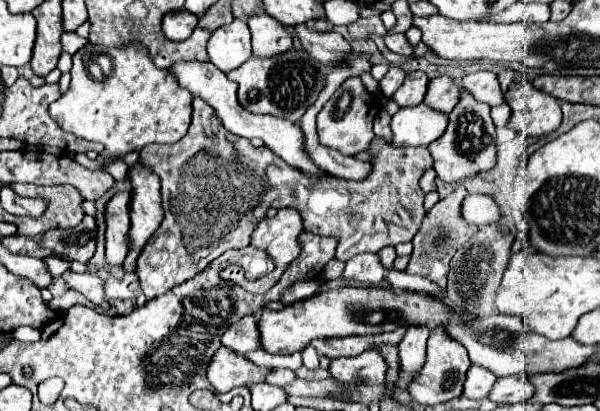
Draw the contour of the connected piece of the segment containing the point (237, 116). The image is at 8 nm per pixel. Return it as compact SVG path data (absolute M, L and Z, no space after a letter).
M180 60L180 62L174 62L170 68L168 68L170 74L174 74L174 78L178 80L178 84L186 90L190 90L192 96L198 96L202 98L206 104L210 104L216 112L216 116L222 120L224 128L236 136L242 136L242 138L260 138L268 148L272 148L280 158L284 158L290 166L294 168L300 168L300 170L306 170L306 174L314 174L314 176L322 176L324 172L308 158L308 154L304 152L304 136L302 136L302 130L300 126L296 126L294 122L290 120L284 120L284 118L276 118L276 116L256 116L256 114L250 114L248 110L244 110L238 100L236 100L236 82L228 80L224 72L220 72L214 64L210 62L200 62L200 60Z

